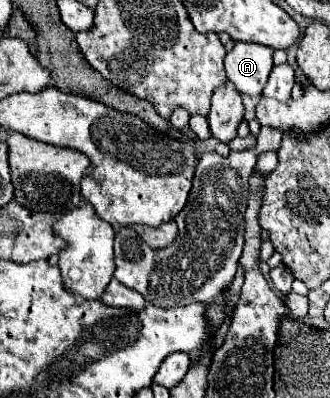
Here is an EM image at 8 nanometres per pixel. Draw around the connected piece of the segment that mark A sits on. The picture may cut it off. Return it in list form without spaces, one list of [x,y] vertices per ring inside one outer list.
[[[237,42],[231,52],[225,56],[225,72],[227,80],[237,88],[239,94],[259,98],[267,78],[273,68],[273,50],[249,44],[249,42]]]

